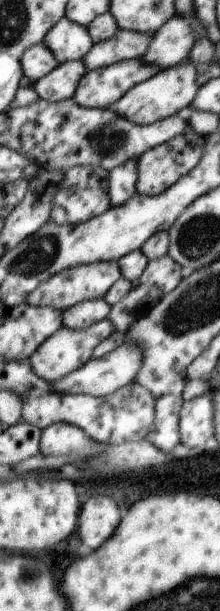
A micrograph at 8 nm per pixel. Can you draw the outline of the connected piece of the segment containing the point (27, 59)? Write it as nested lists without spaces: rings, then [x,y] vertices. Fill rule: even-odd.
[[[43,42],[33,44],[21,59],[23,76],[31,81],[45,78],[58,66],[58,59]]]

